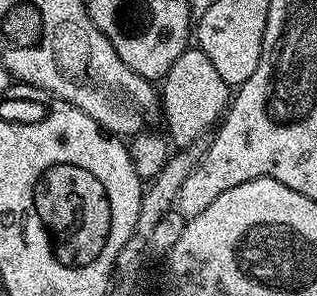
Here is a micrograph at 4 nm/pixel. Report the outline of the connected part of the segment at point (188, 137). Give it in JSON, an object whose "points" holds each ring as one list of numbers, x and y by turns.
{"points":[[190,47,171,63,167,75,159,85,159,105,165,109,165,125,169,128,167,137,178,150,185,150,189,144,202,140,205,132,212,130,226,112,231,101,231,86,220,77,219,71,203,51]]}

